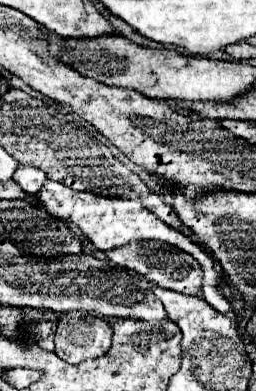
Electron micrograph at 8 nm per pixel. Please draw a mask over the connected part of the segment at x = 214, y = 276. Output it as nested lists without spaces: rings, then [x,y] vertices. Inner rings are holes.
[[[47,179],[43,183],[43,187],[39,189],[39,193],[37,193],[37,205],[43,207],[51,217],[75,225],[81,231],[83,239],[89,241],[89,243],[93,243],[101,251],[107,251],[107,249],[113,249],[113,247],[119,247],[119,245],[127,245],[127,243],[133,243],[133,241],[149,241],[149,239],[165,241],[169,245],[179,247],[181,251],[187,251],[203,267],[203,277],[205,277],[203,279],[203,299],[213,309],[217,309],[219,313],[229,313],[231,311],[229,301],[223,297],[223,293],[219,289],[221,271],[215,269],[215,261],[199,245],[195,245],[187,235],[183,235],[181,231],[171,229],[169,225],[165,225],[163,221],[159,221],[151,211],[143,209],[139,201],[111,199],[111,197],[93,195],[93,193],[81,193],[81,191],[73,191],[73,189],[65,187],[63,183]]]

